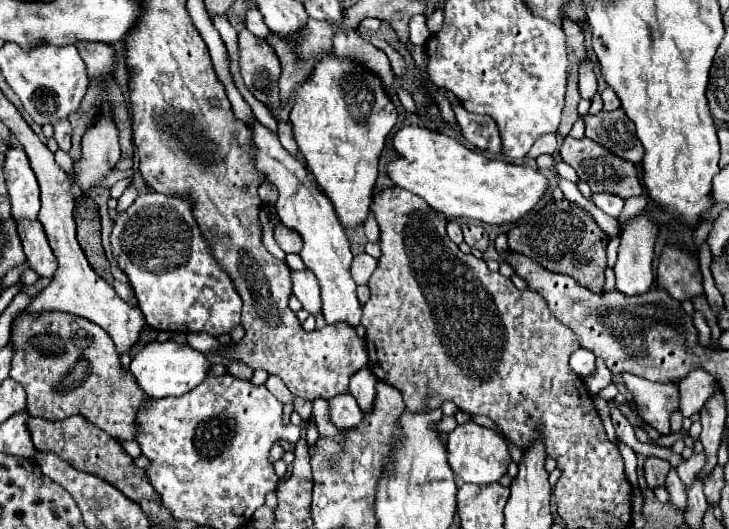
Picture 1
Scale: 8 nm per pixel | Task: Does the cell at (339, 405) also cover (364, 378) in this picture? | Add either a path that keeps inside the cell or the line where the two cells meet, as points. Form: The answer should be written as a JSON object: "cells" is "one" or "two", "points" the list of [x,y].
{"cells":"two","points":[[349,393],[352,396],[354,396],[356,402],[358,403],[358,406],[360,407],[360,410],[362,410],[362,412],[365,415]]}

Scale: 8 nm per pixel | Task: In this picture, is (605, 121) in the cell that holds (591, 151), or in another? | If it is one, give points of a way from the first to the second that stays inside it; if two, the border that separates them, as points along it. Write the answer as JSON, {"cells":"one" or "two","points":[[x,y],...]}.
{"cells":"two","points":[[585,137],[595,140],[606,148],[607,151],[619,156],[619,159],[640,166]]}

